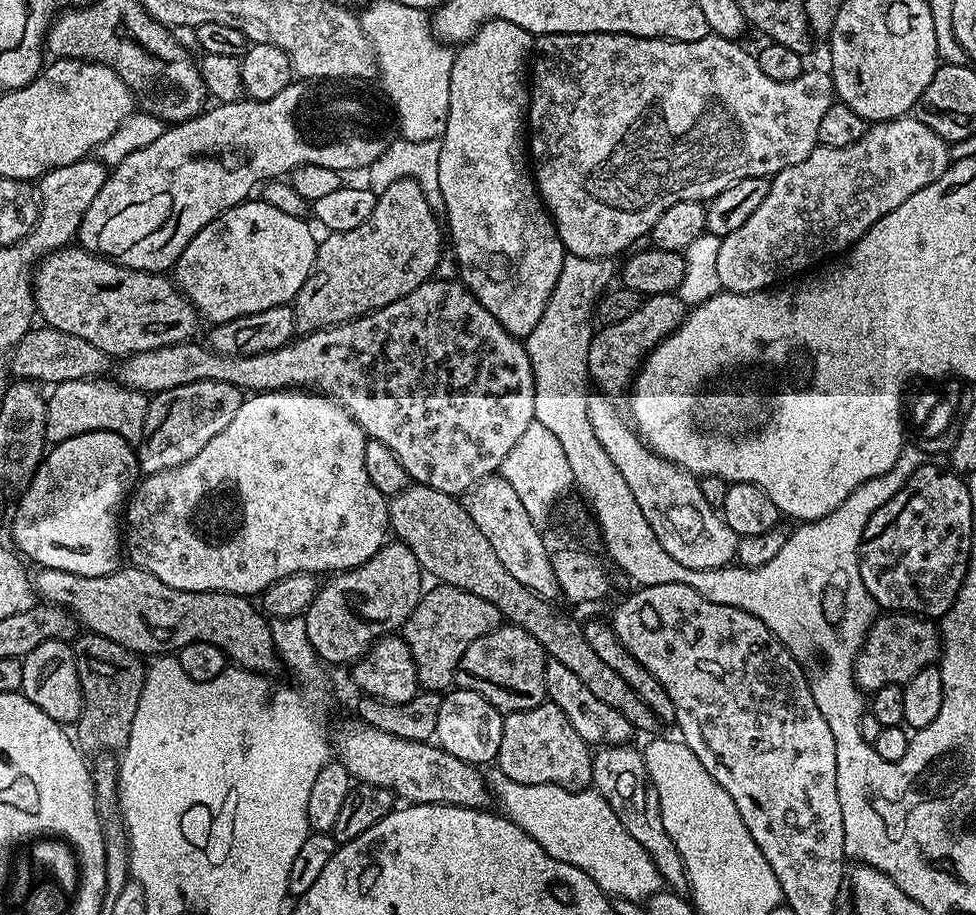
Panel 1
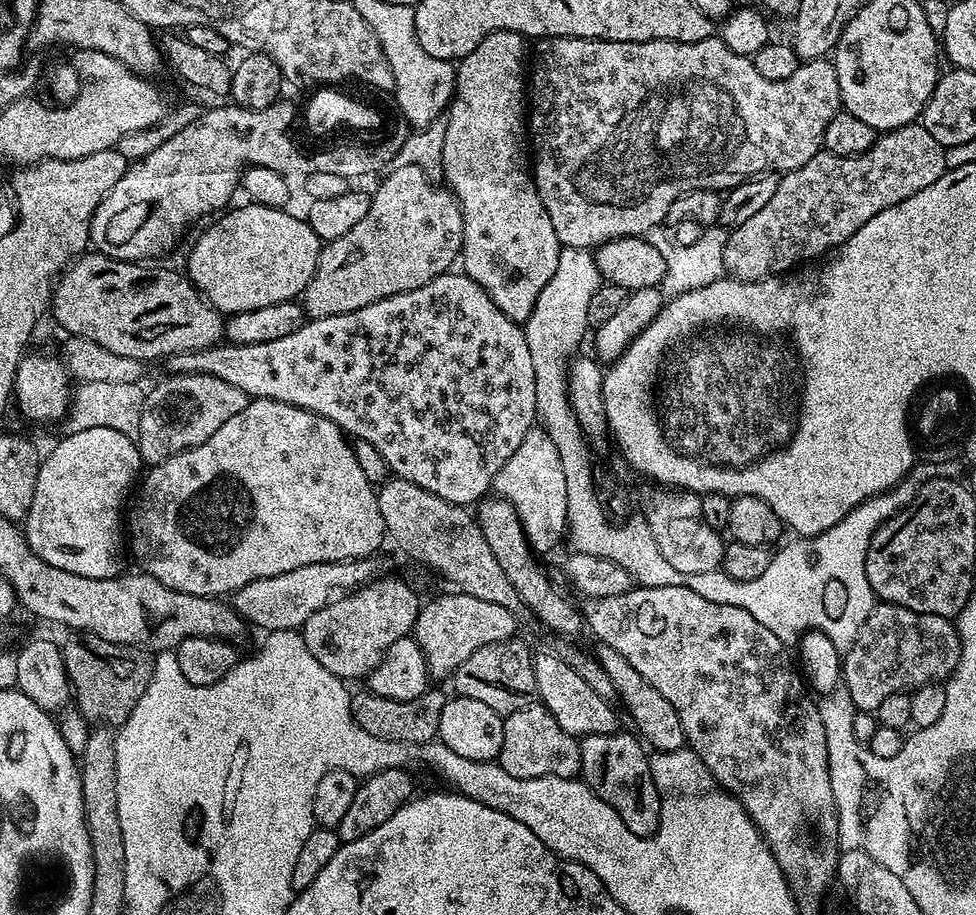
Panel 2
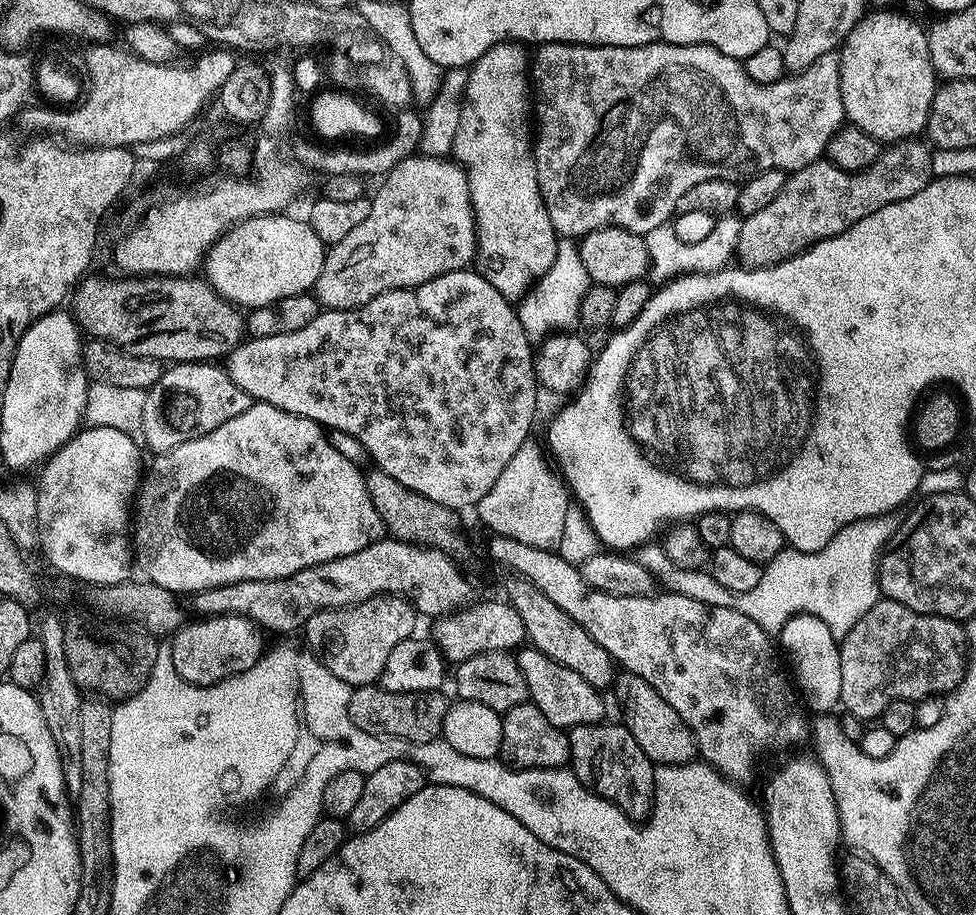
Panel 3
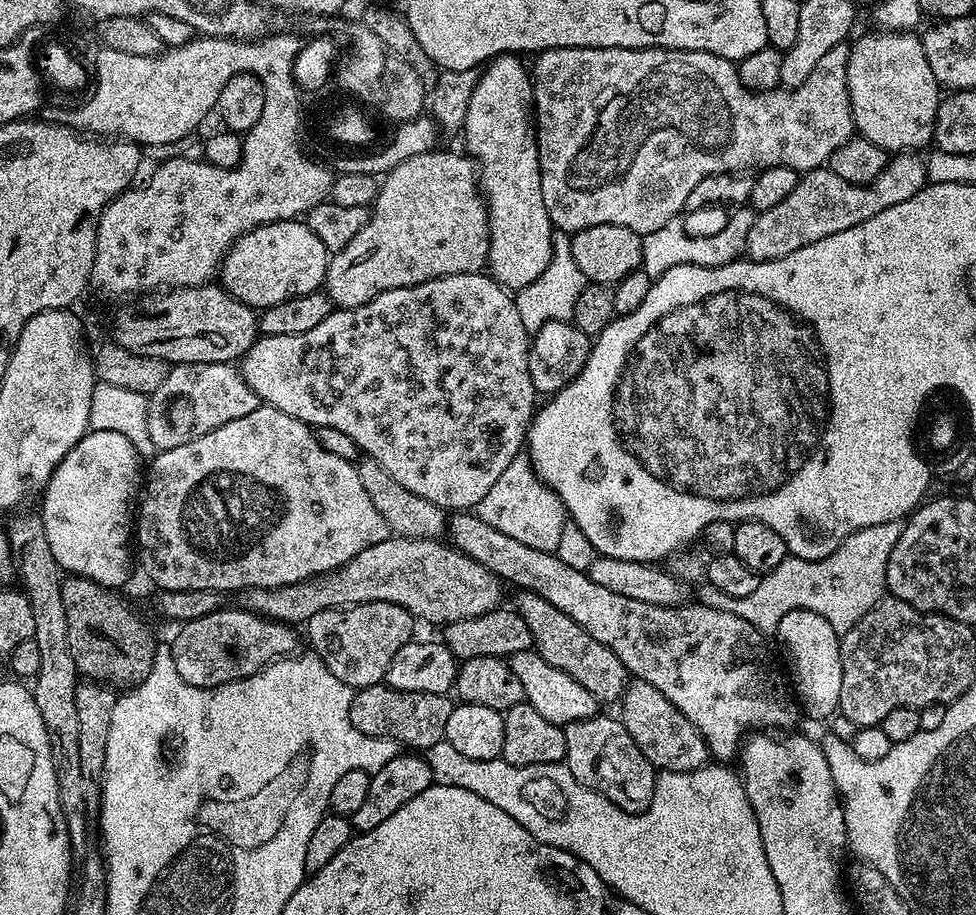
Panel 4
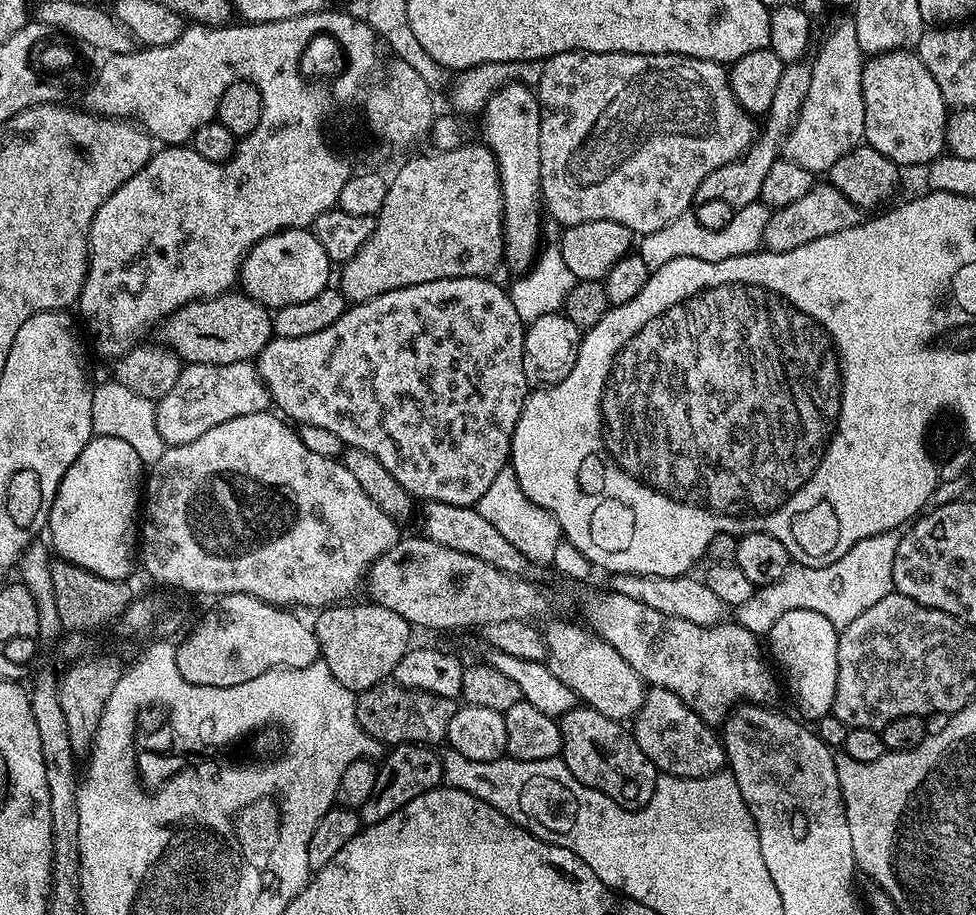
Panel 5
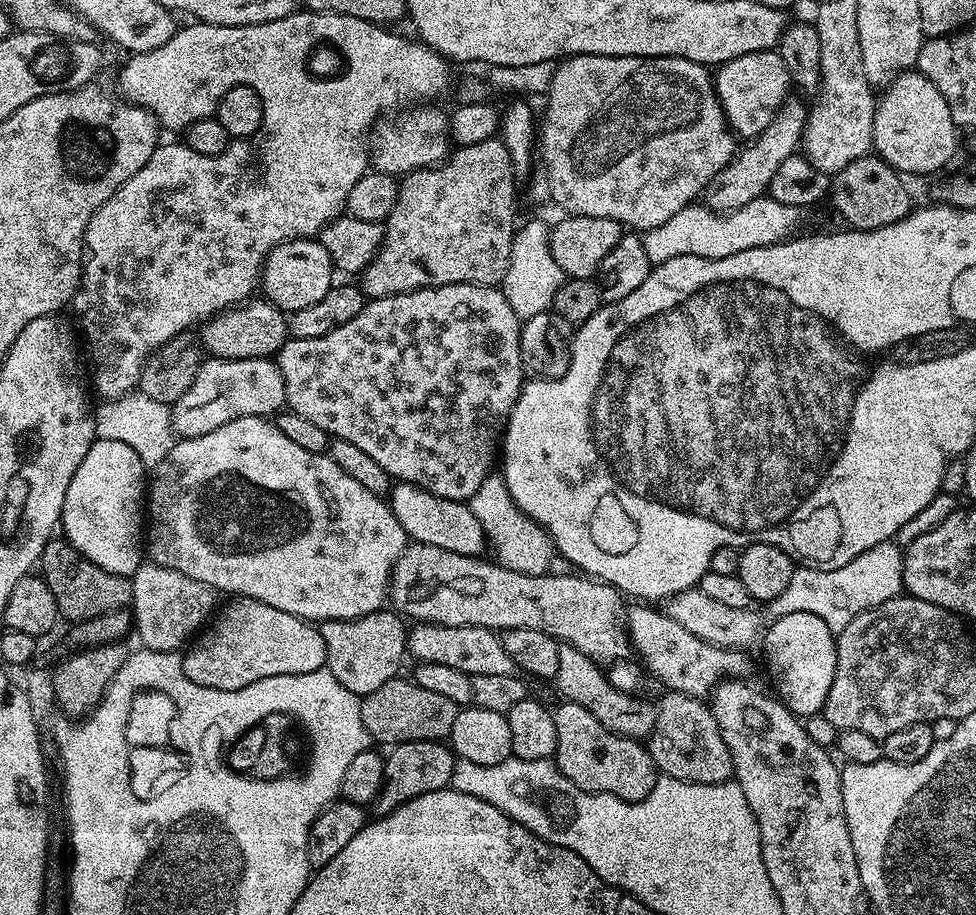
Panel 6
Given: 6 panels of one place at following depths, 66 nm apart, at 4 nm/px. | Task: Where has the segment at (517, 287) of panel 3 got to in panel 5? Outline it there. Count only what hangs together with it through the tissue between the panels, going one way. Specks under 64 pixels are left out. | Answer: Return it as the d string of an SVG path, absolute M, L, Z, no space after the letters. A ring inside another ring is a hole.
M508 84L499 88L498 91L490 97L482 109L484 116L484 136L483 143L487 144L488 149L496 158L496 165L500 170L500 189L502 190L502 202L504 203L504 264L512 267L516 274L523 274L532 267L537 255L538 249L542 244L542 197L540 195L540 98L539 95L529 85L526 84Z

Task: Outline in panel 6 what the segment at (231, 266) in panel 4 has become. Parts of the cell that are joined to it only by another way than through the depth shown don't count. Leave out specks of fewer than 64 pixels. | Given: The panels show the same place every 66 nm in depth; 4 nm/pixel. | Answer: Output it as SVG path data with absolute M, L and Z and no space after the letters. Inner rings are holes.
M319 239L287 240L277 248L272 248L264 260L263 299L268 300L285 314L297 312L306 306L311 306L313 302L318 302L321 298L326 298L333 283L334 269L330 262L330 254L326 254Z

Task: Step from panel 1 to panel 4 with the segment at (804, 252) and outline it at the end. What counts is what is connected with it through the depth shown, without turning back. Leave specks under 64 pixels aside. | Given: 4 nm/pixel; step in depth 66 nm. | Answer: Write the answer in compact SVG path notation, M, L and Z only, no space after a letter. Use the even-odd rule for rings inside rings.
M912 150L895 153L882 174L866 185L846 182L846 178L838 178L826 166L803 173L782 202L753 219L744 247L747 259L781 260L786 254L794 254L794 250L802 250L802 246L822 242L830 234L842 234L842 230L850 230L850 226L858 226L858 222L866 222L866 218L874 218L874 214L914 198L928 183L924 162L925 157Z

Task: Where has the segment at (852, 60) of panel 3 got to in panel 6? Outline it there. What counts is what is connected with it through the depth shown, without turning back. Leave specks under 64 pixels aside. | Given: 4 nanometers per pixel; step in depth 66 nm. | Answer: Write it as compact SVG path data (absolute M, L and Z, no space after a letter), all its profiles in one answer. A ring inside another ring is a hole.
M920 71L901 72L879 93L872 147L875 155L897 172L909 177L928 176L946 167L956 152L956 135L958 129L952 121L946 98L942 98L942 90Z

